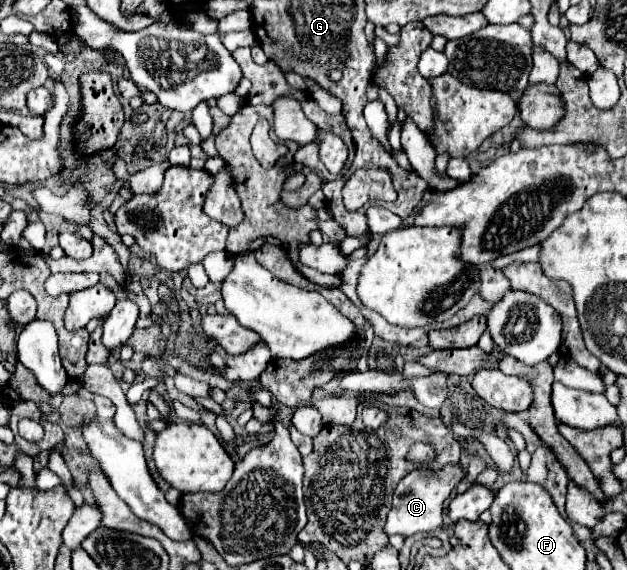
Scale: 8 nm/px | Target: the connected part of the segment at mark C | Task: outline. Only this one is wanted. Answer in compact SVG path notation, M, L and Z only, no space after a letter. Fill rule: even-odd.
M449 464L439 472L431 472L423 468L411 470L405 478L401 478L401 482L393 492L393 508L387 514L385 532L389 536L393 534L411 536L415 532L431 532L439 528L443 524L443 504L463 478L465 478L465 470L461 464Z

